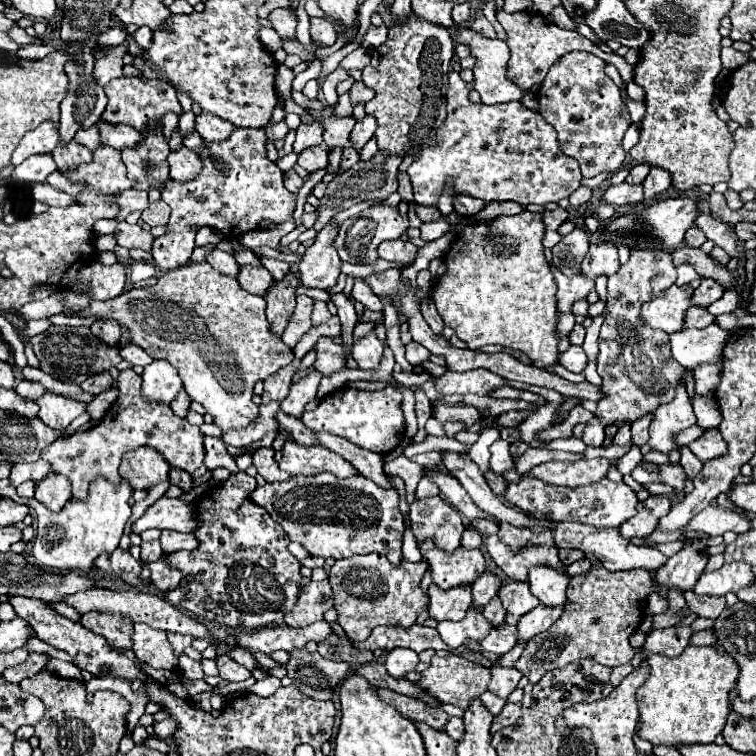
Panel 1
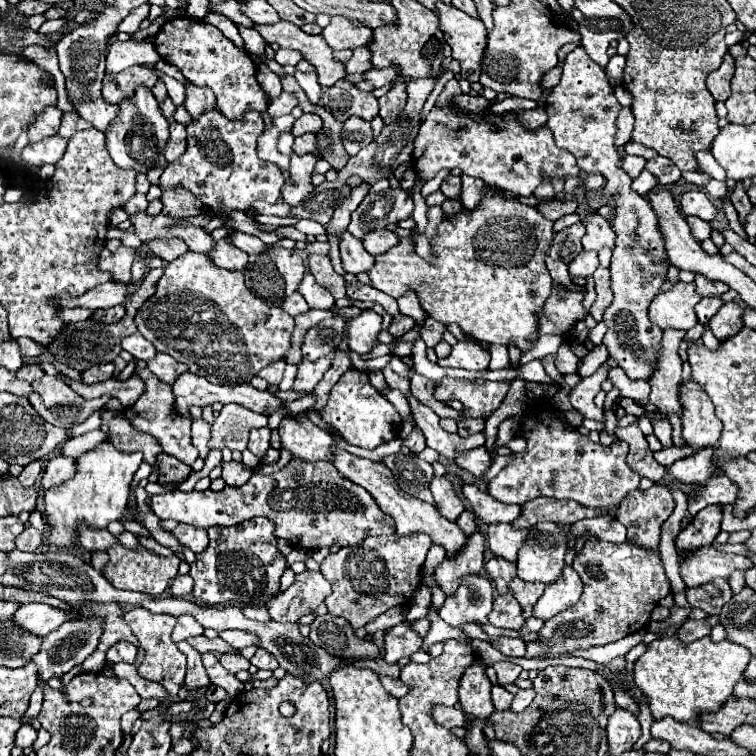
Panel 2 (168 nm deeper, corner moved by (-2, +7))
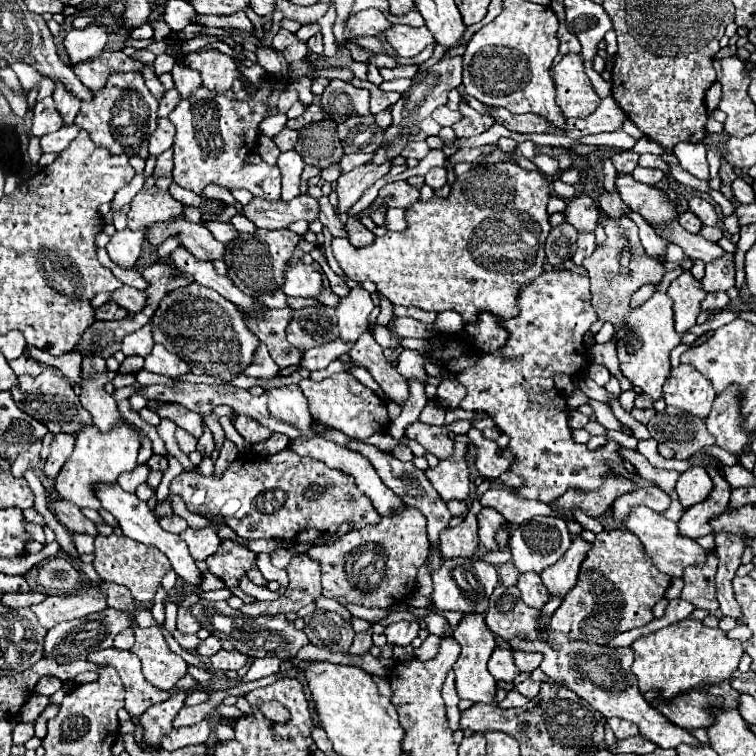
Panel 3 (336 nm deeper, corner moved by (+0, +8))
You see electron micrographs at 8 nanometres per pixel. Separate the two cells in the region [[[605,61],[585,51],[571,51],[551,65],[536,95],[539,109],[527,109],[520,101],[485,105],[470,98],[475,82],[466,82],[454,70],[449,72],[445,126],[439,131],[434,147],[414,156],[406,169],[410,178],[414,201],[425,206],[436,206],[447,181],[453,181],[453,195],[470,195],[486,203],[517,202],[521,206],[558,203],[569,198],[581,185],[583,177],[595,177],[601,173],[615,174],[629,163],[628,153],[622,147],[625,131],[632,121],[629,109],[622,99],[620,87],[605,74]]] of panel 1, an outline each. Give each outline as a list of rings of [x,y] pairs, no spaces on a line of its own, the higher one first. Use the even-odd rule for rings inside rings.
[[[571,51],[551,65],[538,87],[538,112],[557,131],[559,148],[577,160],[583,177],[615,174],[629,163],[622,147],[625,131],[632,121],[620,87],[605,74],[605,61],[585,51]]]
[[[452,69],[448,78],[448,88],[444,95],[445,126],[439,131],[434,147],[414,156],[414,161],[406,169],[414,201],[425,206],[436,206],[447,181],[453,181],[454,196],[470,195],[473,198],[483,199],[486,203],[508,201],[517,202],[521,206],[539,204],[545,208],[548,203],[558,203],[562,199],[569,198],[569,195],[580,187],[582,173],[578,161],[561,152],[557,131],[538,110],[527,109],[520,101],[496,105],[474,102],[470,98],[471,91],[475,90],[474,81],[466,82]]]

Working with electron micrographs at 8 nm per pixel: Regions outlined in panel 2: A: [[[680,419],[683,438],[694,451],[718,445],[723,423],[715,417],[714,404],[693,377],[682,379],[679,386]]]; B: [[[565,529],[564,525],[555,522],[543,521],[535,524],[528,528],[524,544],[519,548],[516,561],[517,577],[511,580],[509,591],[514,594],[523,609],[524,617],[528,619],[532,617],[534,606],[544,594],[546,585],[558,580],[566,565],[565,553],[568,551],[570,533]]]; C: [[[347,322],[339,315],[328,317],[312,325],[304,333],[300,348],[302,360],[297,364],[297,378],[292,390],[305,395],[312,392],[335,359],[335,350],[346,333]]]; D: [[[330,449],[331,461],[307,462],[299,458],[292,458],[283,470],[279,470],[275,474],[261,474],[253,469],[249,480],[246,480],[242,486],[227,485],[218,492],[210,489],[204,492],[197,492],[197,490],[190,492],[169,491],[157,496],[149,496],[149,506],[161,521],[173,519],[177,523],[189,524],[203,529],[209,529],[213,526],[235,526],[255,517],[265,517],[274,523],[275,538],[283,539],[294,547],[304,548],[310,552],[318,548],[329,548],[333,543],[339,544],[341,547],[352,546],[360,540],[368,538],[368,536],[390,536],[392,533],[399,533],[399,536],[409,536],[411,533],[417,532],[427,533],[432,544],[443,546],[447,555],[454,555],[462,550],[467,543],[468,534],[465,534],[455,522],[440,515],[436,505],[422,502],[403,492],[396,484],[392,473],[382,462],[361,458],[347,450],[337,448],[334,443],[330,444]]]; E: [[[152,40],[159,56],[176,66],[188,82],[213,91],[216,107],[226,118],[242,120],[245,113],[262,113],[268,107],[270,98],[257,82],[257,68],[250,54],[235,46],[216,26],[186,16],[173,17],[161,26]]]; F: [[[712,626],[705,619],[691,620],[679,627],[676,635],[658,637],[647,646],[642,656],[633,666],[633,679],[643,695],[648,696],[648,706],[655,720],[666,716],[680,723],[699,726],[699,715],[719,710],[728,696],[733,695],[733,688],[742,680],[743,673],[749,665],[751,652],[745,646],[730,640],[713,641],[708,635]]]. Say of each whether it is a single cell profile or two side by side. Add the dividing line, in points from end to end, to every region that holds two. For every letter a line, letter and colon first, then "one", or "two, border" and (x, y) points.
A: one
B: two, border (517, 577), (526, 581), (541, 581), (545, 585)
C: two, border (333, 353), (321, 355), (313, 360), (305, 357), (302, 358)
D: two, border (330, 461), (342, 475), (357, 483), (370, 495), (394, 523), (396, 532)
E: one
F: two, border (676, 635), (683, 642), (690, 642), (698, 637), (707, 635)

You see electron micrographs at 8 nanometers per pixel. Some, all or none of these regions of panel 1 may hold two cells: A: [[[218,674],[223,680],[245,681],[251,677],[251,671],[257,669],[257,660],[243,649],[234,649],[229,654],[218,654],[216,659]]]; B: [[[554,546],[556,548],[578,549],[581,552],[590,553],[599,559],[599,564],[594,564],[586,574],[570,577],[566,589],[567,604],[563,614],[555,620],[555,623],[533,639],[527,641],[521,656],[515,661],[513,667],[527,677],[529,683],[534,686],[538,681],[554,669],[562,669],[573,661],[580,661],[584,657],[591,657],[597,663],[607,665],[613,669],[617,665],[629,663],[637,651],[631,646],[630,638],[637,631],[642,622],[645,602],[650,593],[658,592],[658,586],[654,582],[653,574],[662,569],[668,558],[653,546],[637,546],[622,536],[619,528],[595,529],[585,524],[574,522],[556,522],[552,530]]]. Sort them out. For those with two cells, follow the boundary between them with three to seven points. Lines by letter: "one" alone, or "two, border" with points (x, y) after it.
A: two, border (227, 654), (239, 663), (250, 672)
B: two, border (599, 563), (608, 570), (642, 567), (652, 574)

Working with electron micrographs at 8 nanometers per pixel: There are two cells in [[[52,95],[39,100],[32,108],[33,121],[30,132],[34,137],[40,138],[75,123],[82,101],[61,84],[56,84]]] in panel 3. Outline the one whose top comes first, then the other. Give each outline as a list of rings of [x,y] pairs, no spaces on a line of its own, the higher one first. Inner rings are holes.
[[[56,84],[52,95],[57,111],[61,114],[64,126],[73,125],[82,101],[76,95],[73,95],[72,92],[67,91],[65,86],[61,84]]]
[[[52,97],[39,100],[32,111],[33,121],[30,131],[32,136],[40,138],[42,135],[54,133],[64,127],[61,114],[57,111]]]

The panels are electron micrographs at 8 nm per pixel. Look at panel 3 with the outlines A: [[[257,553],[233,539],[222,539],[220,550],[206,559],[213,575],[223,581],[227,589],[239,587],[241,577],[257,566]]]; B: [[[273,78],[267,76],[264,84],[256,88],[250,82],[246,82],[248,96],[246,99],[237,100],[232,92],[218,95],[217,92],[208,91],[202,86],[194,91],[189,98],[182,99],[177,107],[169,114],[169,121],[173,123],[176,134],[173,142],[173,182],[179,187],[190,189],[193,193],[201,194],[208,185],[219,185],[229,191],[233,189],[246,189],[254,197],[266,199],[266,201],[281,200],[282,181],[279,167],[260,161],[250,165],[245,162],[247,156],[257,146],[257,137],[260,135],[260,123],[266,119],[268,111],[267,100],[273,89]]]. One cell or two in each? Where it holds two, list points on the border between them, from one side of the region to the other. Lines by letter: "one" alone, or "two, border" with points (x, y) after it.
A: one
B: one

